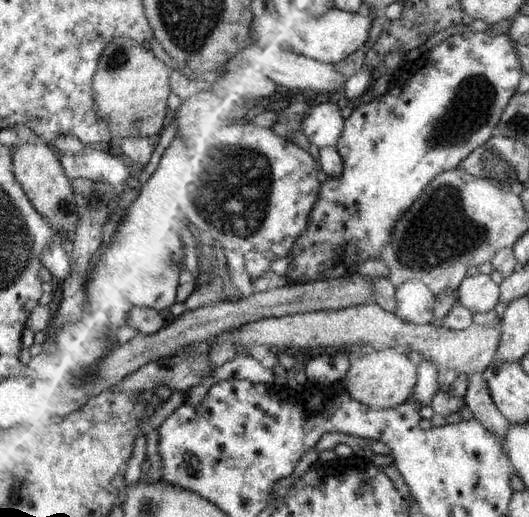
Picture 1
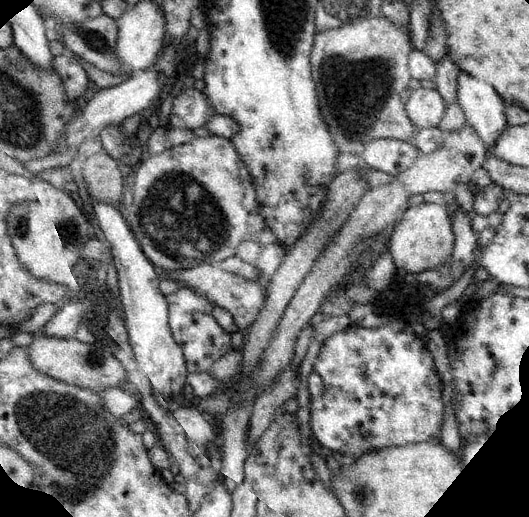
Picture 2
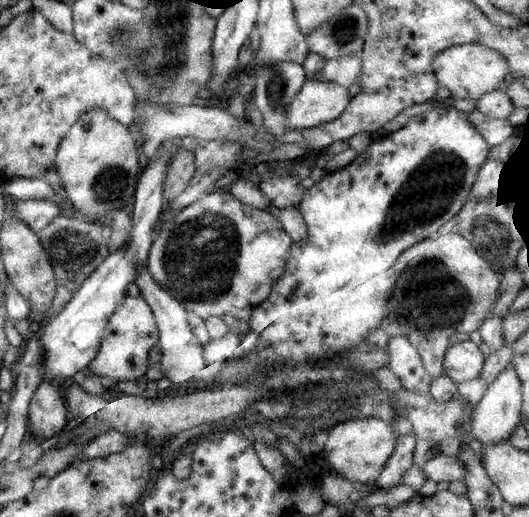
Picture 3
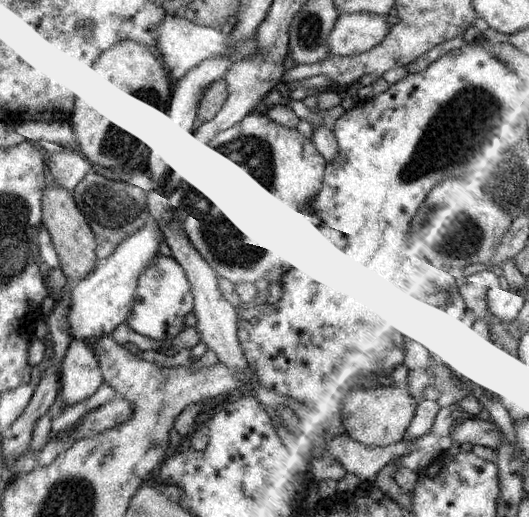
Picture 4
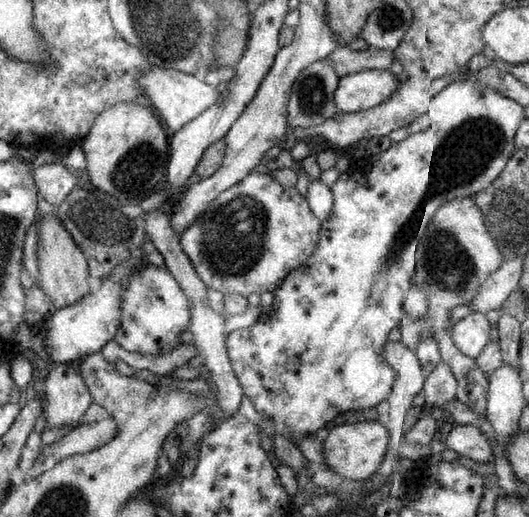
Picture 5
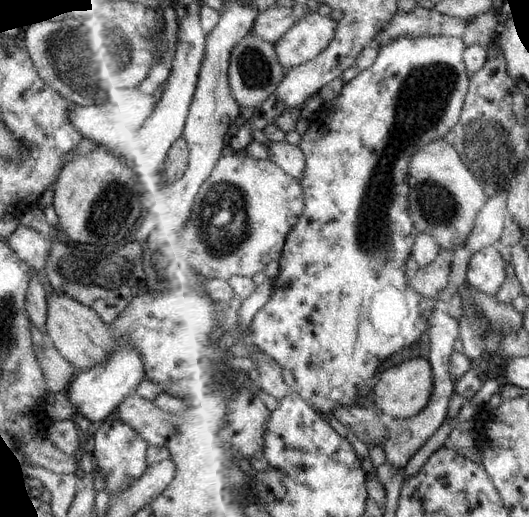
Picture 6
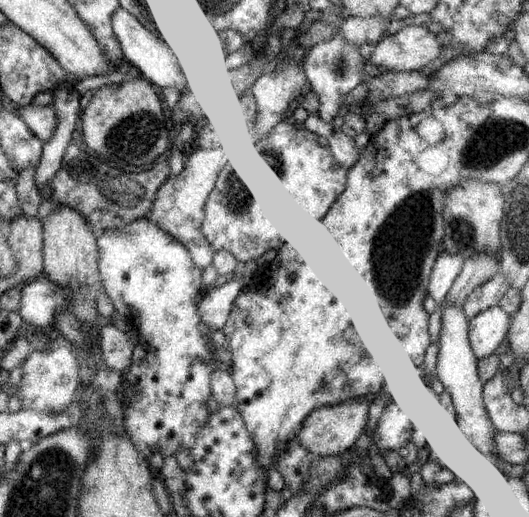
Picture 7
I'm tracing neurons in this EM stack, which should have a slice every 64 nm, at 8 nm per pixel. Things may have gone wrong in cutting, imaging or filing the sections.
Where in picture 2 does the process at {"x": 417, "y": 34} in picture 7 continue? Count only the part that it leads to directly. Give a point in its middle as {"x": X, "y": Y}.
{"x": 143, "y": 29}

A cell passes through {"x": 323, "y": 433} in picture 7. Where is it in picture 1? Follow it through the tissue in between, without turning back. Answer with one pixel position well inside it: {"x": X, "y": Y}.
{"x": 385, "y": 380}

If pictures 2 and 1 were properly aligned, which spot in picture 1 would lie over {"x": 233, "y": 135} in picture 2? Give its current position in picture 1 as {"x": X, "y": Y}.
{"x": 329, "y": 170}

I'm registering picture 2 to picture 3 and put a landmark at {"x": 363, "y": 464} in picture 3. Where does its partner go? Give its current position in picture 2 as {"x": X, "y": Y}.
{"x": 436, "y": 251}

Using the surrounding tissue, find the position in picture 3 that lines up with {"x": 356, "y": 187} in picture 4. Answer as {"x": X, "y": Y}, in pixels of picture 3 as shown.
{"x": 323, "y": 262}

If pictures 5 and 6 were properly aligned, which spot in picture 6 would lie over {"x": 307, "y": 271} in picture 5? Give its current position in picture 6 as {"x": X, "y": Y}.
{"x": 303, "y": 233}

